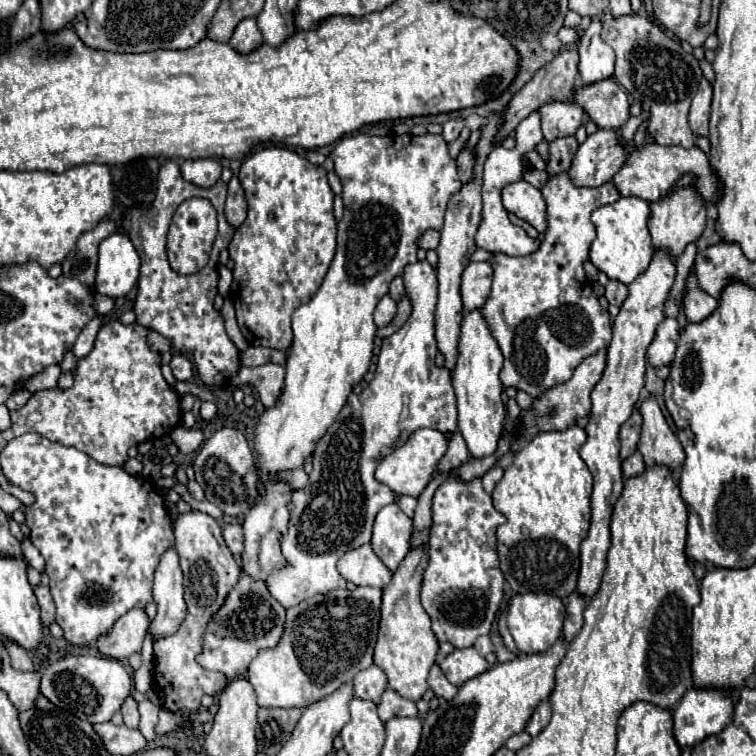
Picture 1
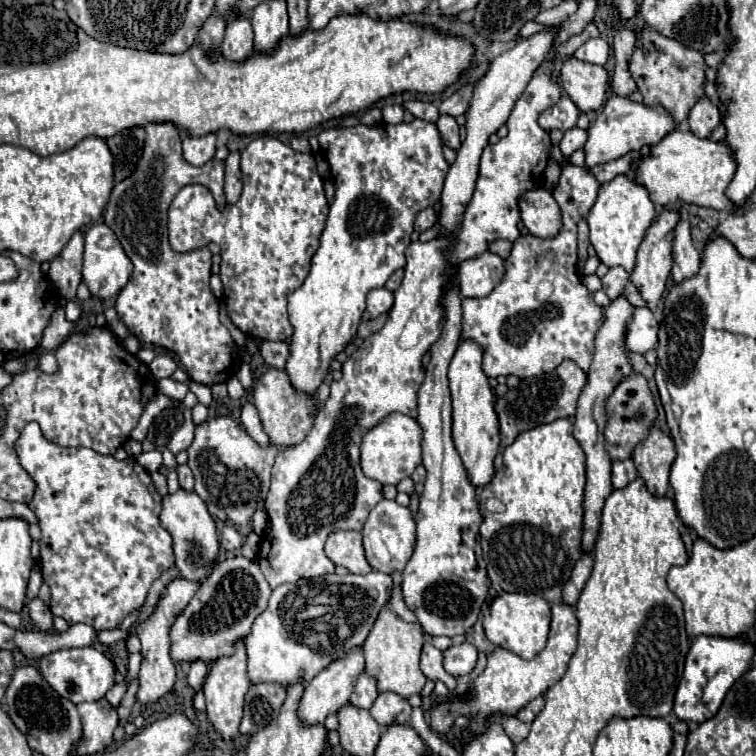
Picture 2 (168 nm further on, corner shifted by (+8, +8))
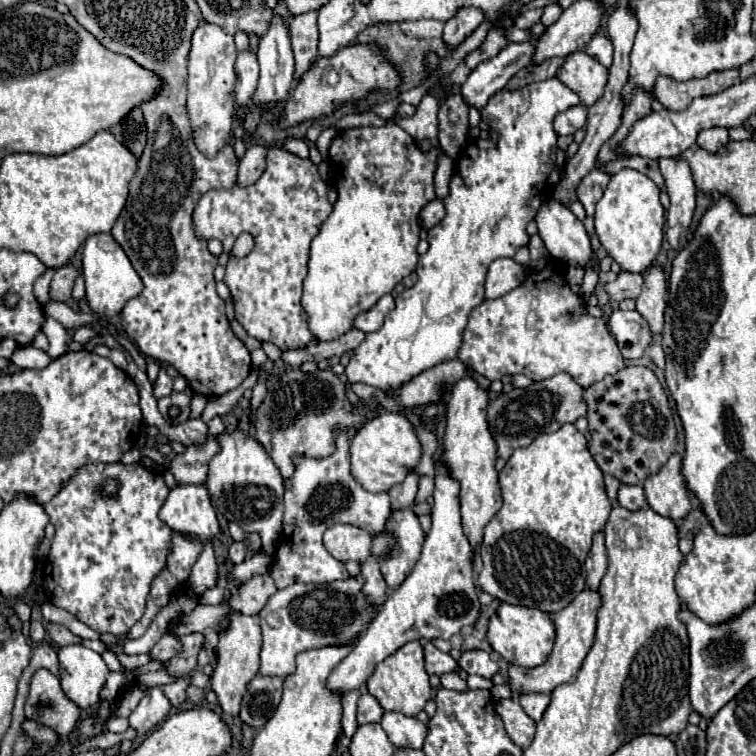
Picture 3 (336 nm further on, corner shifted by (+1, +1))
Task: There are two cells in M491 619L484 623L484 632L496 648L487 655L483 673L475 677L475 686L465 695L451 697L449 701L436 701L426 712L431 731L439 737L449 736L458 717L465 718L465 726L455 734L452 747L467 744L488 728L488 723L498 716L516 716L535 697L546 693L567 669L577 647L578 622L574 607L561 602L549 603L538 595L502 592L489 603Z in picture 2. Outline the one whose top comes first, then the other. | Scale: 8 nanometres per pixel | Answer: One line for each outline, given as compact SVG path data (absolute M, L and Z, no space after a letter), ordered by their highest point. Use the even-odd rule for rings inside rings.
M499 591L488 606L491 606L491 619L489 623L485 621L484 632L495 646L509 649L523 659L531 659L545 648L552 624L552 603L538 595Z
M554 602L551 606L552 624L548 634L547 644L535 657L523 659L513 651L496 646L487 655L487 663L483 673L475 677L475 686L465 695L451 697L449 701L436 701L426 712L426 721L431 731L439 737L449 736L458 717L465 718L465 726L461 732L455 734L452 747L467 744L471 738L478 737L488 728L488 723L498 716L516 716L523 707L531 703L535 697L546 693L549 687L555 685L567 669L577 647L578 622L574 607L569 607L561 602Z

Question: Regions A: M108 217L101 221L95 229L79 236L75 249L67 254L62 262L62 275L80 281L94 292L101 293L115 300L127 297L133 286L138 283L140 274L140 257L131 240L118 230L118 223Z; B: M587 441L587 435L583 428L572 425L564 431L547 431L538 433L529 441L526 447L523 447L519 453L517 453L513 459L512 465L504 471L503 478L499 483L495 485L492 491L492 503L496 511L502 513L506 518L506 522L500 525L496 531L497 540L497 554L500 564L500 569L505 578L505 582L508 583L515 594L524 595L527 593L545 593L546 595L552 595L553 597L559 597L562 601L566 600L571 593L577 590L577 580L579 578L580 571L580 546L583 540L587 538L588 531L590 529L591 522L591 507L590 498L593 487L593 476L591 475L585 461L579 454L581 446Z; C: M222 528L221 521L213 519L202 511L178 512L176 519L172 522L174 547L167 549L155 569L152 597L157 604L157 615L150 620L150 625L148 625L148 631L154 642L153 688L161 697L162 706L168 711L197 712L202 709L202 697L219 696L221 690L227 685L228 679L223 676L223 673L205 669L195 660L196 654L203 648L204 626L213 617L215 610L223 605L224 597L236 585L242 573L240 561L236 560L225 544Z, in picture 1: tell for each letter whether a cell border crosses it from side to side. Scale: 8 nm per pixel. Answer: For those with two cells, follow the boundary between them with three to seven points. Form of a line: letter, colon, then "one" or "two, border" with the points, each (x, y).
A: two, border (117, 230), (106, 236), (98, 245), (93, 288)
B: one
C: two, border (174, 547), (183, 576), (186, 614), (180, 627), (172, 635), (162, 636), (154, 642)

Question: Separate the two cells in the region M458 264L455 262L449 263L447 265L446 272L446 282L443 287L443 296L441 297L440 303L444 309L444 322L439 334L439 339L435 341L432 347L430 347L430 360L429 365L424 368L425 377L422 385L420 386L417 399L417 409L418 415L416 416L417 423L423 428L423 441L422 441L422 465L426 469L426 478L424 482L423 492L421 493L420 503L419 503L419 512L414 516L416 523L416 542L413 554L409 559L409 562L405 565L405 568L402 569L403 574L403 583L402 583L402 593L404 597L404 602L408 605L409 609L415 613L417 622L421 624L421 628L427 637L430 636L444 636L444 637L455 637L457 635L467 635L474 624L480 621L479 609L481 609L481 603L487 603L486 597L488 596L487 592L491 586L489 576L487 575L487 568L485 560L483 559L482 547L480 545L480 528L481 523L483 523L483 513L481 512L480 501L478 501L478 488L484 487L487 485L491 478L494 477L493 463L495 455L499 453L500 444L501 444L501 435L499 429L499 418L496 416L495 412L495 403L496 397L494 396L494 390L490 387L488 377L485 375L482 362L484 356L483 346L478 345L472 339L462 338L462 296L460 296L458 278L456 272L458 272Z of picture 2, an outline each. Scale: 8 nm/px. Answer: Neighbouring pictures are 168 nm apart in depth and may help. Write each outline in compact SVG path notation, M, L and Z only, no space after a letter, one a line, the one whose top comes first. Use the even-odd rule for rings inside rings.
M458 264L447 265L446 282L440 303L444 309L444 322L439 339L430 347L429 365L424 368L425 377L420 386L417 399L417 423L423 428L422 465L426 469L426 478L421 493L419 512L414 516L416 523L416 542L409 562L402 569L402 593L404 602L415 613L417 622L427 637L444 636L455 637L467 635L474 624L480 621L479 609L481 603L487 603L487 592L491 586L485 560L480 545L480 528L483 523L480 501L478 501L478 487L469 479L463 461L459 456L452 440L452 400L450 396L448 367L457 346L462 339L462 296L460 296L458 278Z
M462 338L448 367L452 400L452 440L471 483L478 488L487 485L494 477L495 455L501 451L499 418L496 416L494 407L496 397L482 368L483 356L483 346L472 339Z

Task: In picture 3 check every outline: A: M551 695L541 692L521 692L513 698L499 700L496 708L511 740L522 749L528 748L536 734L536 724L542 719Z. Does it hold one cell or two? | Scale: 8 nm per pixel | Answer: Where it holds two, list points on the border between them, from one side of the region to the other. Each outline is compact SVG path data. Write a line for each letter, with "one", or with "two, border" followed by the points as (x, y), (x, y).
A: two, border (515, 697), (519, 705), (536, 723)

